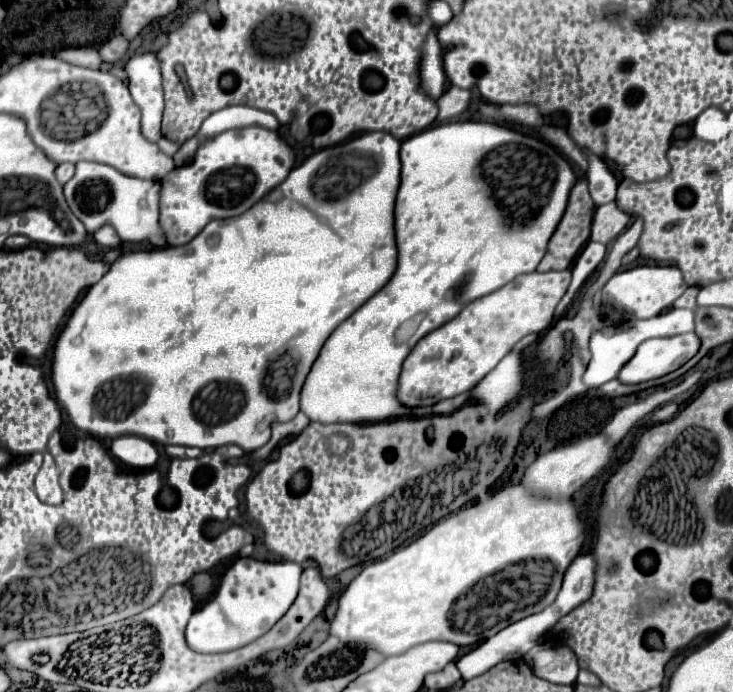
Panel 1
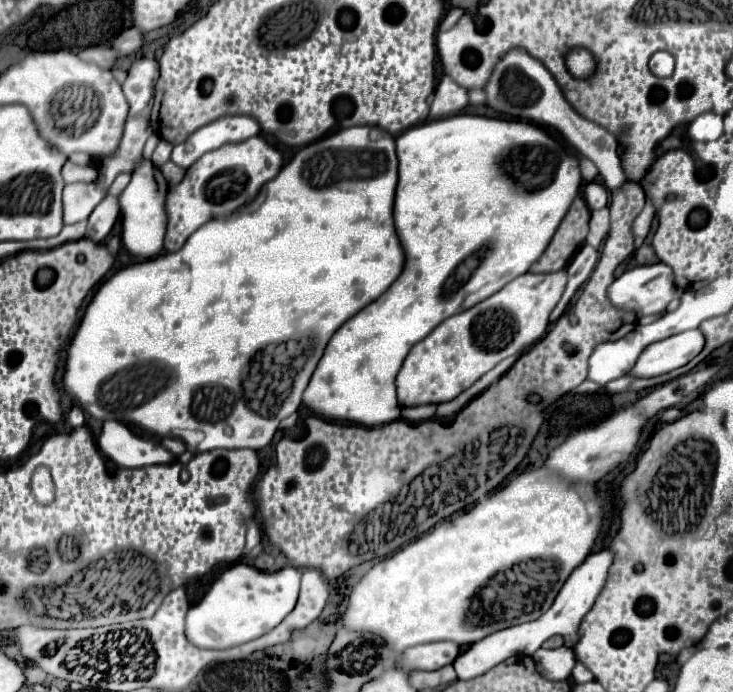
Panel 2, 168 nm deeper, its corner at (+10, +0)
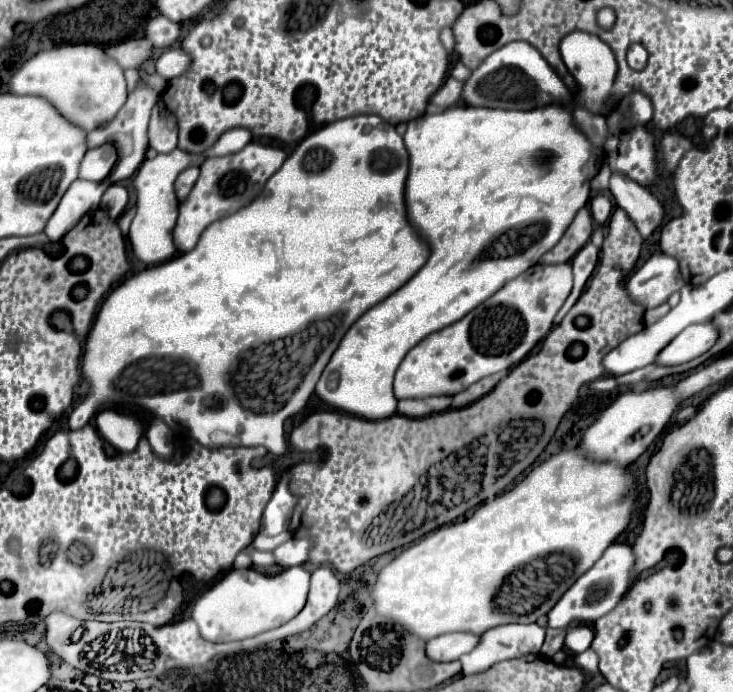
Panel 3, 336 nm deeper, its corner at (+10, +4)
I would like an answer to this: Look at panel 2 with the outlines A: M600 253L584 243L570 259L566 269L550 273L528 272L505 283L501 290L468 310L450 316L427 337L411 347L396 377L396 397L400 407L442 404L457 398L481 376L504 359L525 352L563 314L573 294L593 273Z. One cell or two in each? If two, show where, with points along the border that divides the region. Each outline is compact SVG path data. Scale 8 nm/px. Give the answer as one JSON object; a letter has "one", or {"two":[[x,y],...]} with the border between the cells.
{"A":{"two":[[566,269],[567,281],[558,301],[550,312],[549,321],[551,323]]}}

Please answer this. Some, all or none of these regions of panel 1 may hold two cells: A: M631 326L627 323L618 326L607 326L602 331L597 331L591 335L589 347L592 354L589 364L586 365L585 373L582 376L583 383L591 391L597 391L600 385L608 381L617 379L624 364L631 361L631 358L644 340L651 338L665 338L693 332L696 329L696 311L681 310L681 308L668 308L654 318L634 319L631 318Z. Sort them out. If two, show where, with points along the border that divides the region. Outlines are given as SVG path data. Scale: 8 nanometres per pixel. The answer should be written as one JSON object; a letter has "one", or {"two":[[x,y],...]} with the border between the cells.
{"A":"one"}

